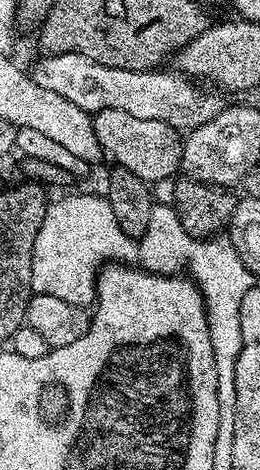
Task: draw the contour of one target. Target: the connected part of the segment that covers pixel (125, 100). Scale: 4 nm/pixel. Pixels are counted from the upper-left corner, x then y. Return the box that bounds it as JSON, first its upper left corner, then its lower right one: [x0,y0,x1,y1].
[30,54,225,132]

